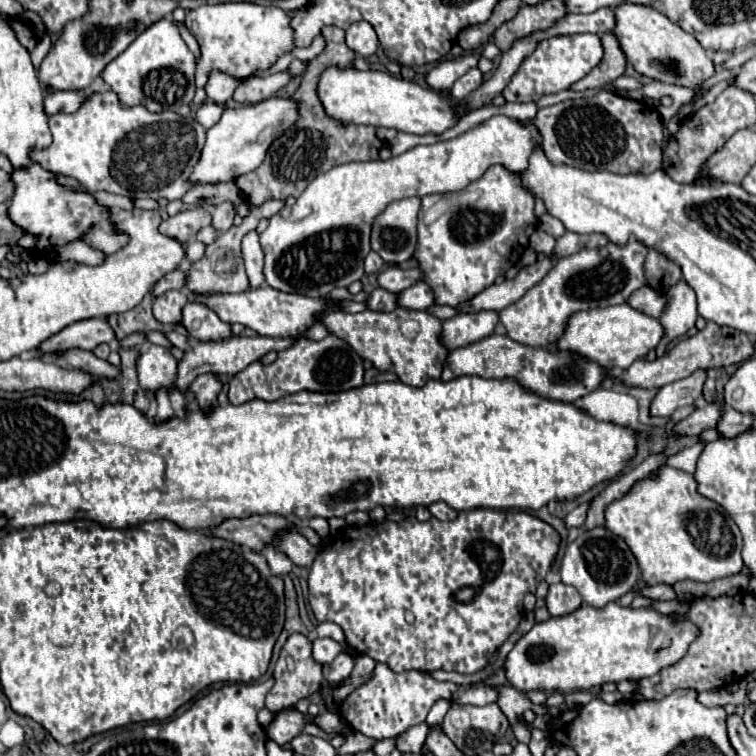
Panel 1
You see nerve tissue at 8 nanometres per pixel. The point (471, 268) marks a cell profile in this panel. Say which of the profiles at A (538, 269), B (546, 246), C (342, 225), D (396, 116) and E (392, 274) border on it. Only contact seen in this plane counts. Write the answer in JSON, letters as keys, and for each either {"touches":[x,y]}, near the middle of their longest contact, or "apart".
{"A":{"touches":[475,293]},"B":{"touches":[530,237]},"C":{"touches":[471,181]},"D":"apart","E":{"touches":[422,272]}}

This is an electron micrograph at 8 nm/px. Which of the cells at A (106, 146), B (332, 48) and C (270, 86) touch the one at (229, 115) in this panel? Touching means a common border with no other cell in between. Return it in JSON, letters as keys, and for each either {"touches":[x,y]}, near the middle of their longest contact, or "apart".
{"A":{"touches":[194,165]},"B":{"touches":[272,140]},"C":{"touches":[254,102]}}

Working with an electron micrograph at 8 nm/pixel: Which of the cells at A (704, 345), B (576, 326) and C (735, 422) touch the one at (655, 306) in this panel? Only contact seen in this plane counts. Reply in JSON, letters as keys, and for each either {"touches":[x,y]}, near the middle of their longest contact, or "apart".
{"A":"apart","B":{"touches":[641,311]},"C":"apart"}

